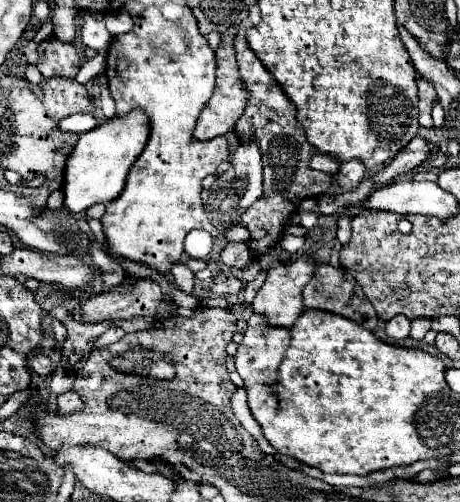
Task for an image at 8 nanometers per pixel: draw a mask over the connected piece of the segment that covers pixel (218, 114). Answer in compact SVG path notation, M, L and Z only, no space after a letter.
M229 28L223 34L223 40L219 44L219 48L215 50L217 56L217 80L215 80L215 90L213 96L209 100L209 104L205 104L205 108L201 110L201 116L197 120L195 126L195 138L197 140L211 140L215 136L223 136L229 130L233 130L237 118L245 112L245 104L249 100L249 90L245 88L239 72L237 72L237 60L235 60L235 50L233 50L233 38L235 38L235 30Z

